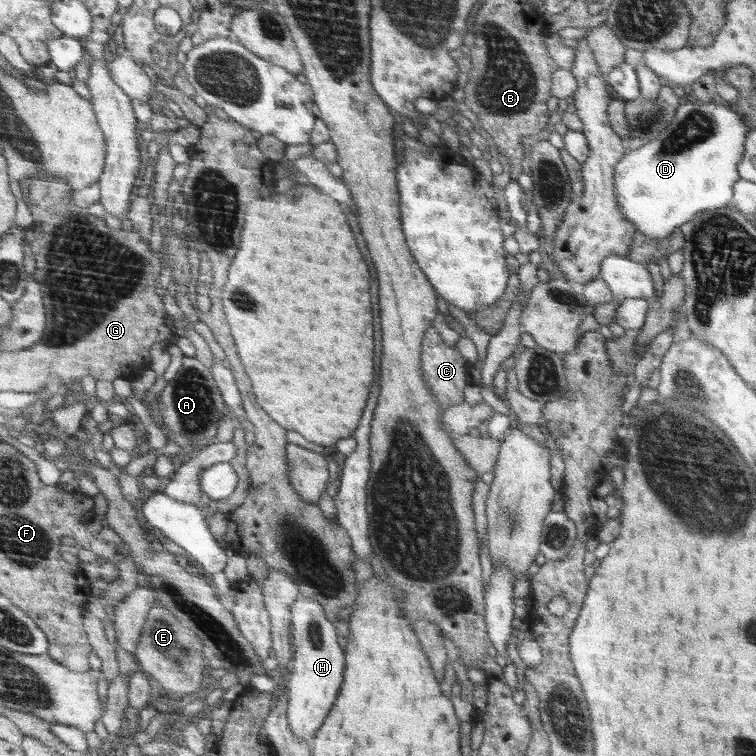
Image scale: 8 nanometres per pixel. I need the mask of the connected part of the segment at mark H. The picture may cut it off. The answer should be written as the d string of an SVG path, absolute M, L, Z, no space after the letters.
M299 596L291 604L291 638L295 646L290 660L288 680L289 729L299 739L310 742L339 698L345 678L344 652L338 644L338 634L328 622L324 606L316 599Z

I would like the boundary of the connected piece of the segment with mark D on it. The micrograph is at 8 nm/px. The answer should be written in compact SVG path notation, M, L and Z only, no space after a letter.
M684 100L666 130L638 149L627 149L624 158L616 166L616 200L624 219L633 222L635 229L640 230L644 236L660 240L678 226L686 225L698 212L731 204L734 183L741 179L738 168L750 133L747 124L749 122L740 113L723 101Z

